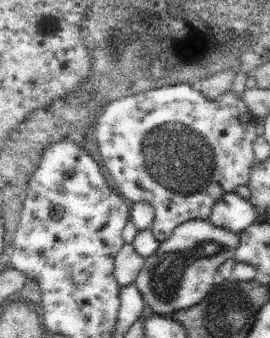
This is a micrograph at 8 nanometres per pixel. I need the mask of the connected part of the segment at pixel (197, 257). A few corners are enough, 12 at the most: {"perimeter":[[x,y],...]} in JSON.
{"perimeter":[[176,226],[135,284],[162,316],[198,305],[238,234]]}

